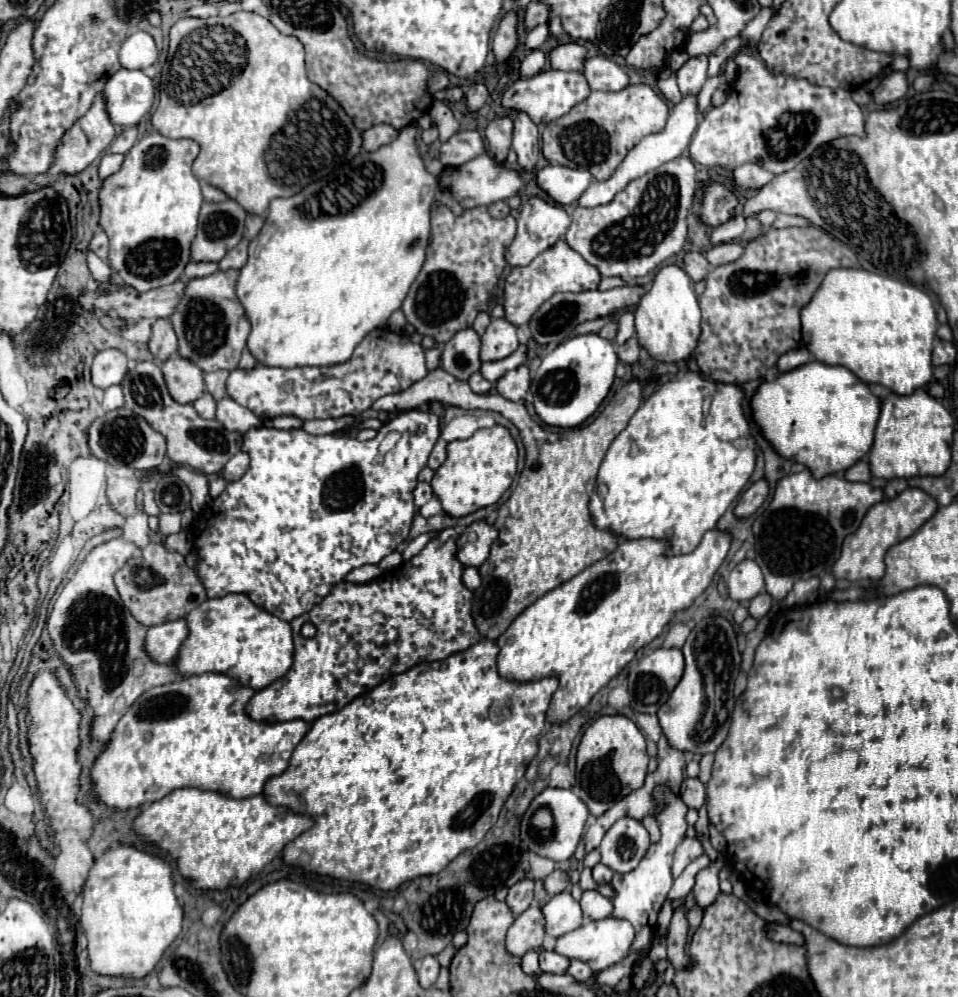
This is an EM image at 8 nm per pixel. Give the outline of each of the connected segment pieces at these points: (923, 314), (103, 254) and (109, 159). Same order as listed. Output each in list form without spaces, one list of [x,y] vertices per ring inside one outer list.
[[[835,268],[827,272],[821,288],[813,294],[813,300],[801,310],[803,344],[823,364],[845,366],[865,384],[883,384],[897,394],[911,394],[925,386],[933,376],[931,352],[937,330],[937,318],[929,294],[921,288],[867,272],[863,268]]]
[[[99,232],[93,236],[89,248],[101,258],[101,260],[107,260],[107,254],[109,254],[109,238],[105,232]]]
[[[105,154],[101,158],[101,164],[99,164],[99,176],[101,176],[101,180],[105,180],[111,174],[115,174],[121,168],[123,160],[125,160],[123,154]]]

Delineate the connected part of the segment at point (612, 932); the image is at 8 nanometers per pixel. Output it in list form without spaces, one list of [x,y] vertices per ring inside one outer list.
[[[603,918],[603,920],[585,920],[581,928],[561,936],[557,940],[555,952],[571,958],[571,960],[583,960],[589,962],[591,970],[597,974],[605,968],[615,966],[623,958],[629,956],[631,944],[635,940],[635,928],[627,920],[617,920],[617,918]]]

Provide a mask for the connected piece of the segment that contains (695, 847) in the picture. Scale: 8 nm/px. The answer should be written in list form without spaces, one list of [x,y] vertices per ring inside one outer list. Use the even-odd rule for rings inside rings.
[[[685,838],[685,840],[677,846],[677,850],[675,850],[673,878],[677,878],[677,876],[683,872],[683,868],[685,868],[689,862],[693,862],[695,858],[699,858],[701,854],[703,854],[701,842],[699,842],[697,838]]]

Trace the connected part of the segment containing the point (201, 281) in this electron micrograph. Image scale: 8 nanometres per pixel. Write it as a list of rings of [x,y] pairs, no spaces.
[[[217,270],[209,276],[187,280],[185,296],[171,314],[171,324],[179,338],[179,354],[185,356],[185,360],[197,364],[197,368],[203,372],[235,370],[247,344],[251,326],[235,294],[237,278],[237,270]]]

